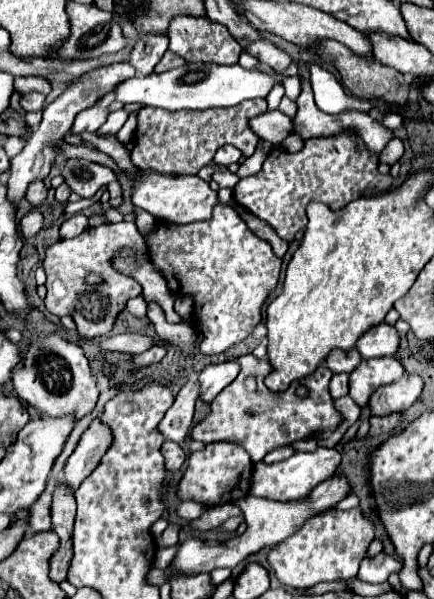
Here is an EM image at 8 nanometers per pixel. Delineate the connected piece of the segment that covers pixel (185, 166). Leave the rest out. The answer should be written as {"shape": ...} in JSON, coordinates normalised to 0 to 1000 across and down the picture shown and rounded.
{"shape":[[[581,165],[548,179],[493,179],[470,185],[382,185],[355,179],[327,179],[313,192],[309,249],[300,252],[304,272],[318,282],[355,282],[373,292],[447,292],[470,275],[493,272],[502,245],[532,240],[558,252],[562,262],[578,260],[594,242],[594,225],[576,215],[576,199],[618,185],[613,165]]]}

